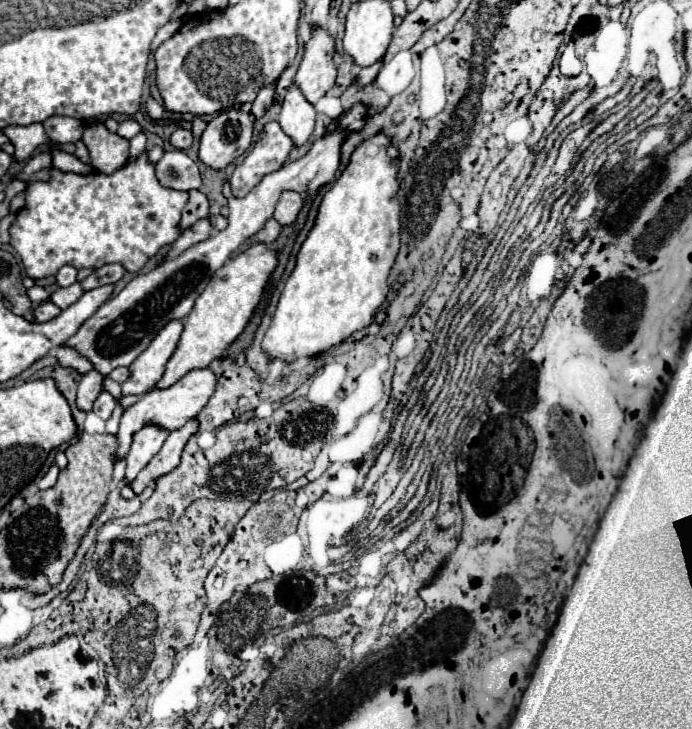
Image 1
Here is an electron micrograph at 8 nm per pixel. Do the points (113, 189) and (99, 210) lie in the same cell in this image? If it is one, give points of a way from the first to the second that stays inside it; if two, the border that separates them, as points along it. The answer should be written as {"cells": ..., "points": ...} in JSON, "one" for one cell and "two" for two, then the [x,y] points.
{"cells":"one","points":[[108,201]]}

